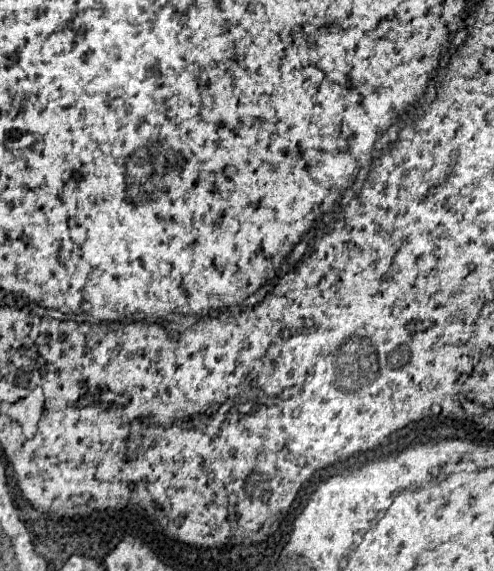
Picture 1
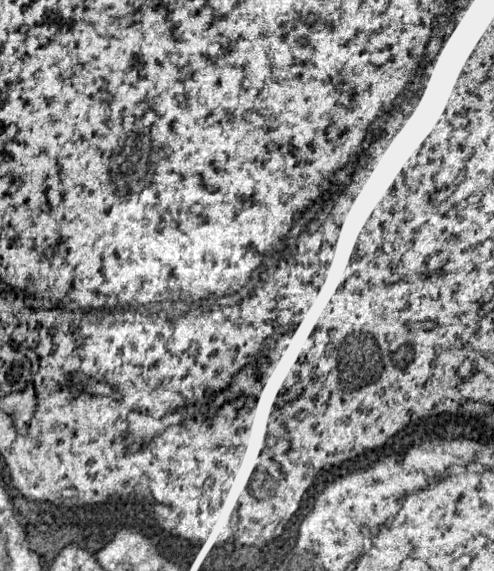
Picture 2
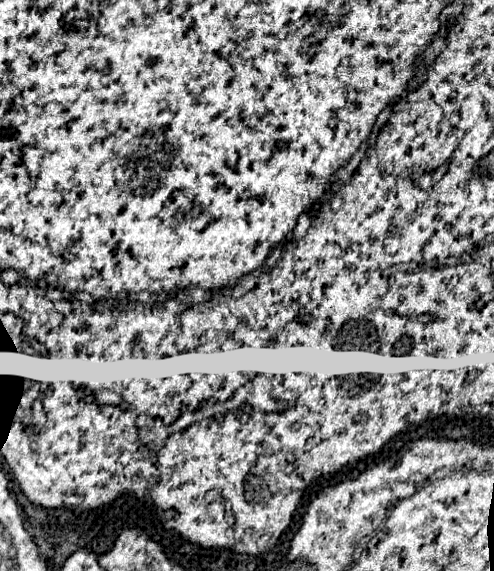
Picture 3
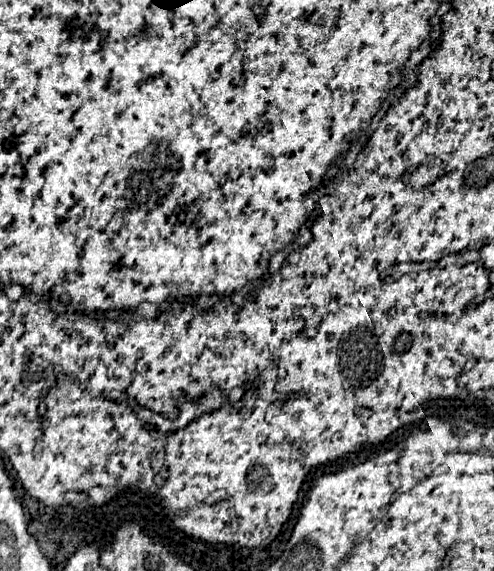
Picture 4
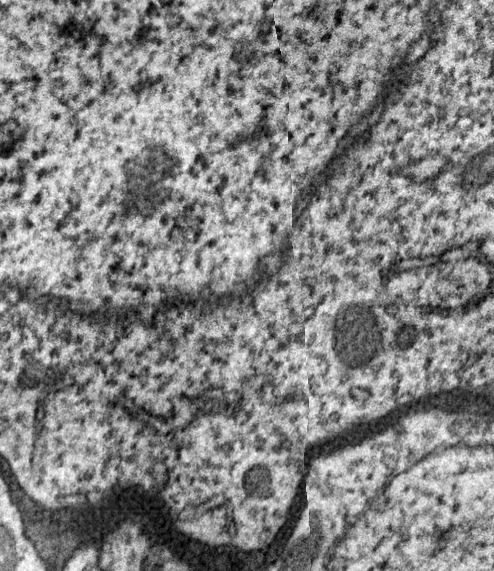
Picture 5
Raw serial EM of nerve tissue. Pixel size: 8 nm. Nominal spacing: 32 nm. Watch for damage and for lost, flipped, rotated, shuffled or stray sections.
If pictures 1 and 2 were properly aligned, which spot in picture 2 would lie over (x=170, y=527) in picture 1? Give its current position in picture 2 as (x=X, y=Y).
(x=168, y=526)

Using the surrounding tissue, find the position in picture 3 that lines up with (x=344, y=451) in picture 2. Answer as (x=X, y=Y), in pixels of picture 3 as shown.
(x=338, y=464)

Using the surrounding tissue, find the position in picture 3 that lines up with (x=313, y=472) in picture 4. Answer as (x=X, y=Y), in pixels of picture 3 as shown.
(x=310, y=482)

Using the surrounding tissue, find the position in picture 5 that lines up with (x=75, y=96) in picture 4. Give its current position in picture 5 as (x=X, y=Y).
(x=73, y=100)

